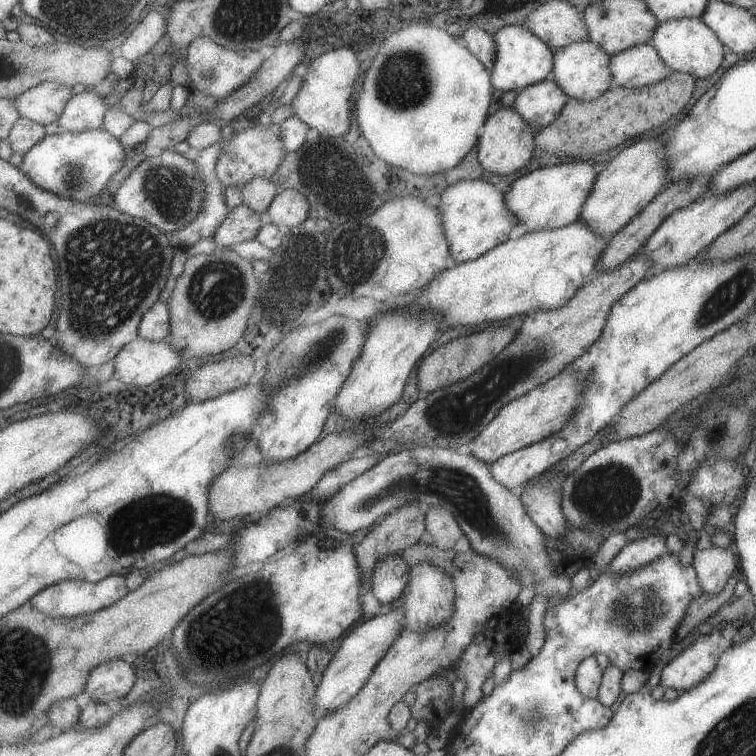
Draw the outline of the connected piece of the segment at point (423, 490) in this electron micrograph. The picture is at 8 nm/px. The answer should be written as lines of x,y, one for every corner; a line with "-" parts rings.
415,447
398,453
391,453
381,459
373,468
359,475
354,481
341,487
333,498
325,501
320,508
320,529
333,528
345,534
353,534
377,524
387,515
410,503
420,503
423,507
440,506
449,510
459,521
461,528
469,538
471,548
480,555
501,563
522,586
532,586
535,596
543,595
551,600
551,606
563,599
574,596
571,577
558,570
553,562
548,536
529,516
526,504
519,492
503,486
492,473
491,467
475,455
461,455
449,447

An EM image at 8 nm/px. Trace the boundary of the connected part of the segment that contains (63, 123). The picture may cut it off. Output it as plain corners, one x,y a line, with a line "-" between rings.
91,89
77,92
65,107
59,126
65,131
77,132
101,129
110,107
103,96

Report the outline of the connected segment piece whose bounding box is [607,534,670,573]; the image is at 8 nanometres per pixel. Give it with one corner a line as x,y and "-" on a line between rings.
657,534
647,535
644,539
628,542
611,560
607,571
628,573
669,554
665,538

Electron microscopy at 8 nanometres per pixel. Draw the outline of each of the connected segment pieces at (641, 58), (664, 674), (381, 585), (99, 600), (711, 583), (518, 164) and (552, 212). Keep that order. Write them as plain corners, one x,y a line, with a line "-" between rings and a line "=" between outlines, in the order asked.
651,44
632,46
622,50
620,53
610,56
612,82
626,89
634,89
642,86
649,86
661,82
672,70
661,60
658,52
=
738,619
721,621
718,625
711,626
709,633
697,635
688,647
685,647
676,657
665,663
660,671
659,686
673,688
678,694
692,689
700,682
703,682
704,678
714,669
719,656
726,648
731,645
740,645
753,633
749,622
=
387,557
372,574
371,588
383,607
399,600
406,593
412,568
397,557
=
111,575
99,582
69,579
48,586
36,597
33,597
31,601
39,612
45,613
54,619
59,617
79,617
114,605
126,594
129,594
129,591
130,588
128,587
126,576
123,575
=
712,548
705,550
695,549
692,552
692,567
696,572
697,582
702,594
707,596
715,596
721,592
721,588
725,586
727,578
733,572
737,572
735,568
735,556
729,548
=
512,107
500,108
495,111
484,124
484,128
477,146
478,157
481,164
497,174
513,174
529,166
533,154
535,154
536,134
534,126
525,120
517,109
=
588,159
535,169
510,184
505,193
509,210
516,215
520,224
526,226
527,233
550,231
573,224
580,220
581,211
592,190
597,172
598,168
592,160
588,162

